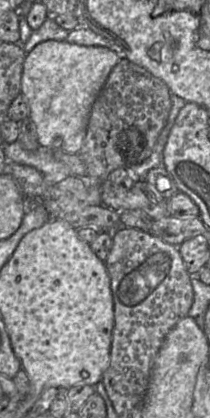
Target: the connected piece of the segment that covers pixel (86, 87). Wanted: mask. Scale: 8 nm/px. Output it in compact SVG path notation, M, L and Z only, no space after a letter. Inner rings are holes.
M48 40L39 43L26 55L21 78L21 94L25 96L28 103L28 118L36 127L40 146L61 149L68 154L79 153L86 135L92 106L113 67L120 60L118 54L108 47L83 46L66 40Z

